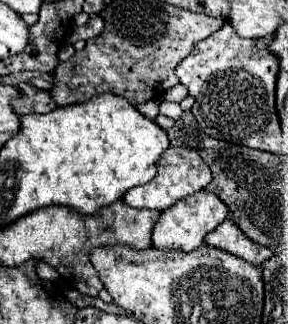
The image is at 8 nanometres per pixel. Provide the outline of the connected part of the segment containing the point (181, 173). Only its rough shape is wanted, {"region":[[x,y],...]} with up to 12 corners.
{"region":[[169,146],[151,184],[123,202],[163,212],[207,188],[209,166],[195,150]]}

